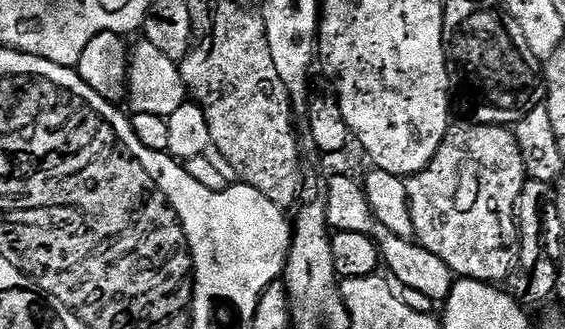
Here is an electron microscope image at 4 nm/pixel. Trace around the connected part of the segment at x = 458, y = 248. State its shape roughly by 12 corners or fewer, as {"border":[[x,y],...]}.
{"border":[[452,123],[406,177],[414,239],[503,282],[525,183],[515,135]]}

